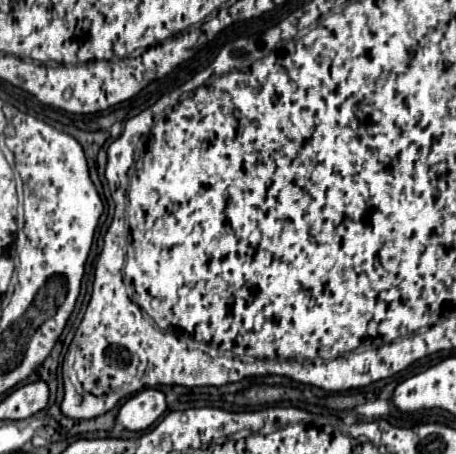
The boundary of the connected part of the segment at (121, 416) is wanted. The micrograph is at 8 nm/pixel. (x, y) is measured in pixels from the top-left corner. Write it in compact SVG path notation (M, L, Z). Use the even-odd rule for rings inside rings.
M145 388L131 396L117 412L115 422L131 432L147 430L165 412L165 394L155 388Z

